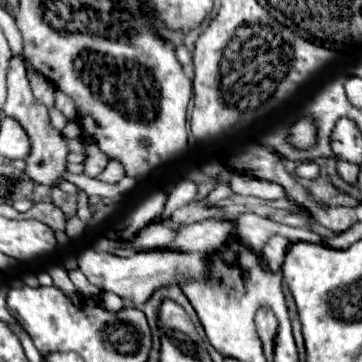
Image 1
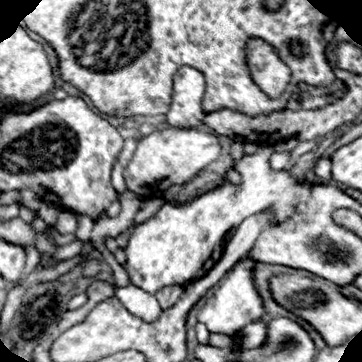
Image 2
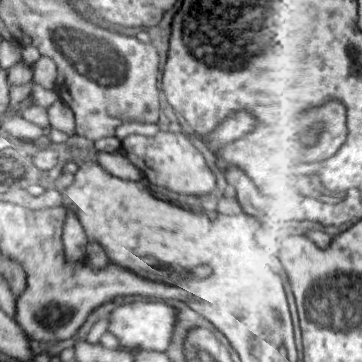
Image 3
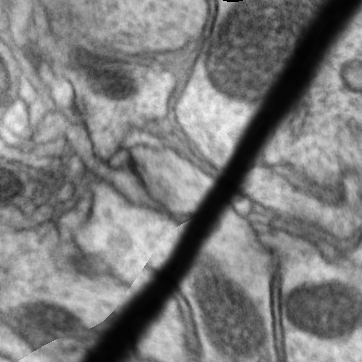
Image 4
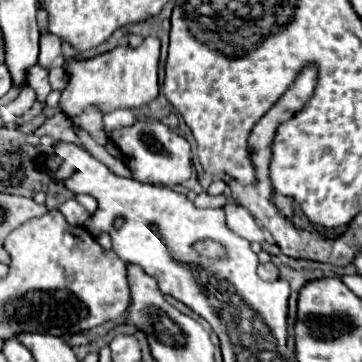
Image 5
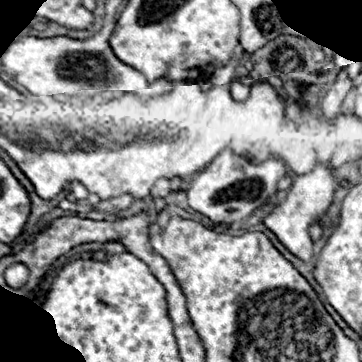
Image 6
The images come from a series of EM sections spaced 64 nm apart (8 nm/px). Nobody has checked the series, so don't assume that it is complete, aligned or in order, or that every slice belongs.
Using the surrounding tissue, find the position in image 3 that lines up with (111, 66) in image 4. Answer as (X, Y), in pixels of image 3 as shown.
(97, 46)

